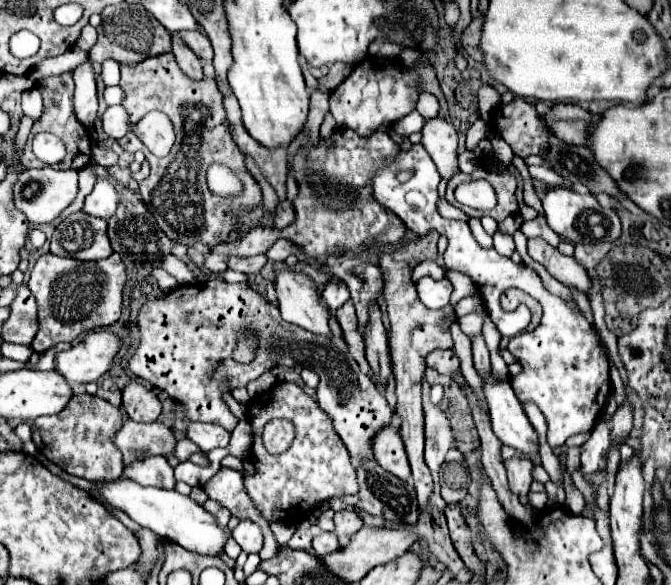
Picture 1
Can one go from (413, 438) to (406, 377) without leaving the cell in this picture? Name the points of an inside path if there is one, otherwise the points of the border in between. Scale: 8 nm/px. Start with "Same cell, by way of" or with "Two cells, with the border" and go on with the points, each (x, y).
Same cell, by way of (409, 408)

